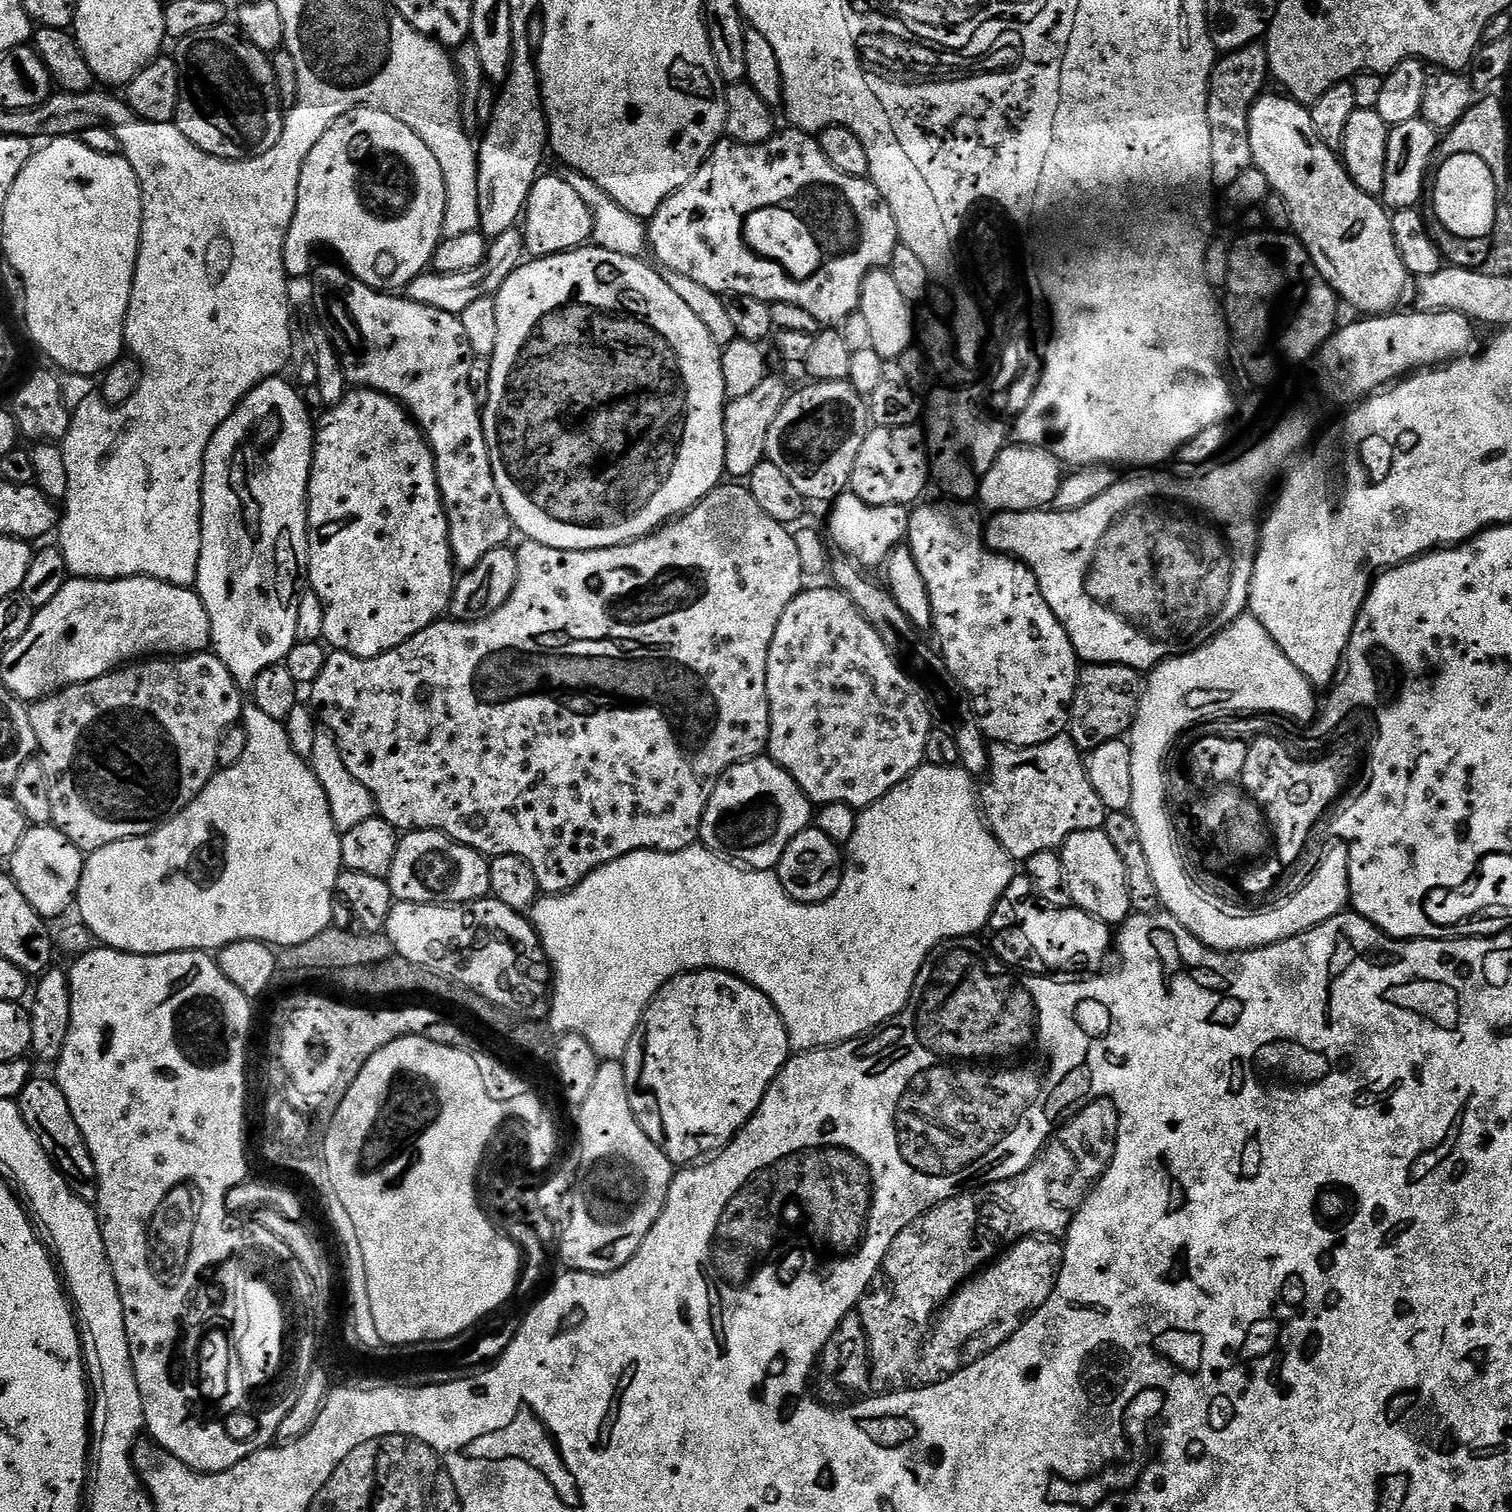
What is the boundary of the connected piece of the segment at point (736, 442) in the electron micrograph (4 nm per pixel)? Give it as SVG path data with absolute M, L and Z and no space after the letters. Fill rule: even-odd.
M769 374L763 382L742 398L728 400L724 405L724 437L726 438L726 454L724 455L724 470L729 477L747 478L766 458L766 434L770 426L774 426L774 418L788 401L790 387L780 376Z

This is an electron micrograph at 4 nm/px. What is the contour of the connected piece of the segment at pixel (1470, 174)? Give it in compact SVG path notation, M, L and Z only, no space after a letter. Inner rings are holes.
M1454 154L1449 156L1447 160L1443 161L1438 170L1434 183L1430 188L1430 196L1432 192L1432 208L1436 211L1436 216L1440 219L1441 229L1444 232L1454 234L1458 238L1482 238L1483 236L1491 237L1492 227L1494 226L1494 218L1496 217L1496 183L1490 174L1490 166L1486 166L1486 162L1482 162L1482 158L1478 158L1474 154Z

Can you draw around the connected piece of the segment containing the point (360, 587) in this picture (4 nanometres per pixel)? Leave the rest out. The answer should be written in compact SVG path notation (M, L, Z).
M356 388L344 393L337 404L329 407L324 417L319 417L316 428L316 449L312 452L312 473L308 483L308 570L307 583L324 604L326 622L324 640L329 649L349 652L360 660L369 660L378 654L386 654L402 642L414 638L426 626L435 624L449 611L454 587L454 561L448 544L448 515L440 497L436 477L436 457L419 424L408 414L407 408L392 396L376 392L372 388Z

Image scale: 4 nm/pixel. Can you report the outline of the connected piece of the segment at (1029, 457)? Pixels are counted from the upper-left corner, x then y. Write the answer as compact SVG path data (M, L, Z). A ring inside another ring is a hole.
M1012 442L1000 451L994 466L990 466L990 470L986 470L980 480L978 500L981 500L992 514L1039 512L1055 505L1061 479L1062 465L1054 453L1047 448L1032 448L1029 444Z

